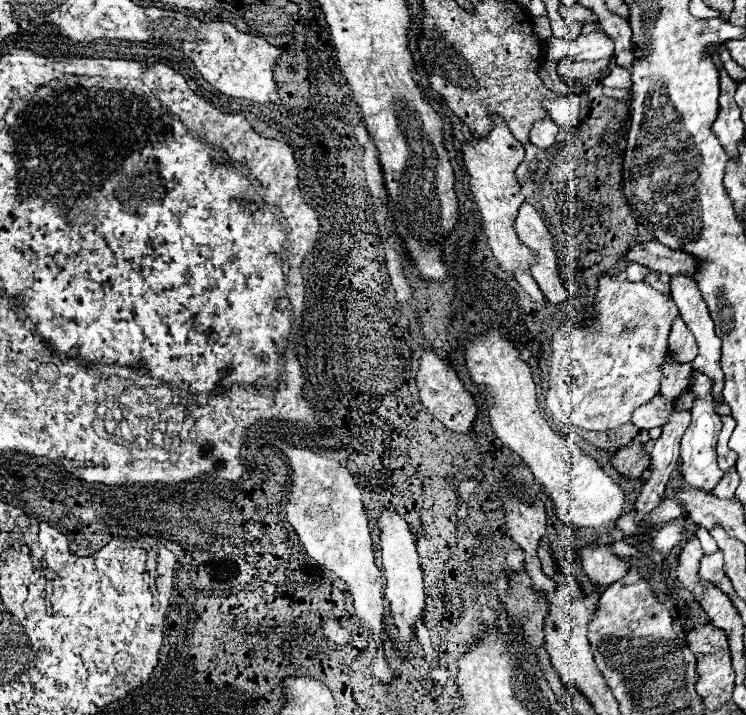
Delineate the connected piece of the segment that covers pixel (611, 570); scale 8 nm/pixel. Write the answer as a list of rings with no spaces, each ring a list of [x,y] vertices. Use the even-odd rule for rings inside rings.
[[[597,546],[593,548],[591,554],[585,554],[583,566],[585,566],[585,572],[591,572],[591,580],[595,580],[595,584],[603,588],[613,584],[617,578],[625,576],[629,568],[629,564],[617,558],[609,550],[609,546]]]

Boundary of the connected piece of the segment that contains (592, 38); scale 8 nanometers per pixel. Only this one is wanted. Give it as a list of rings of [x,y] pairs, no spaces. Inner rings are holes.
[[[603,30],[579,34],[571,50],[573,60],[603,60],[603,58],[613,58],[613,54],[615,54],[615,44]]]

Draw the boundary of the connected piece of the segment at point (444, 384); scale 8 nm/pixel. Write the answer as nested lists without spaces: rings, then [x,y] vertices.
[[[425,348],[423,356],[421,356],[421,366],[417,372],[417,386],[419,386],[419,398],[425,404],[425,408],[437,420],[441,420],[449,430],[453,430],[453,432],[471,430],[471,426],[475,422],[477,406],[475,406],[471,394],[467,392],[467,388],[463,386],[463,382],[459,380],[457,372],[451,366],[447,366],[431,348]]]

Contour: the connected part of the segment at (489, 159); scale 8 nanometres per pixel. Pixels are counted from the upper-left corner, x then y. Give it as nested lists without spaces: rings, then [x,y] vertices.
[[[495,116],[495,128],[489,132],[487,138],[477,138],[475,144],[465,144],[463,146],[463,158],[467,172],[471,176],[471,192],[477,202],[477,210],[481,212],[483,220],[483,230],[489,238],[489,248],[493,250],[493,256],[499,262],[499,268],[503,268],[507,274],[515,276],[517,270],[529,272],[531,266],[537,262],[537,256],[531,248],[527,248],[515,232],[515,218],[525,202],[525,196],[521,194],[521,186],[515,180],[515,168],[523,160],[525,152],[523,146],[511,136],[509,128]]]

